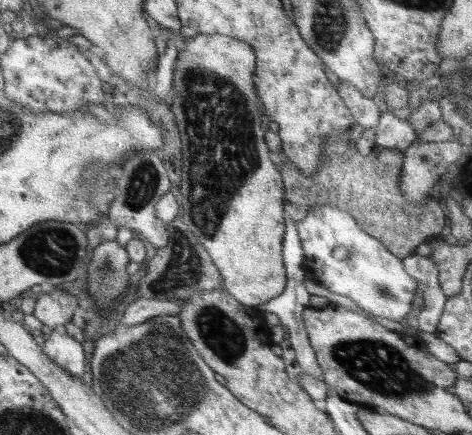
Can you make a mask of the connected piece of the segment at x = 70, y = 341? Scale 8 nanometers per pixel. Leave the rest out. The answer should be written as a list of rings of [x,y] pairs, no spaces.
[[[53,329],[46,331],[43,352],[59,366],[77,378],[82,378],[85,370],[85,355],[81,342],[67,333]]]

